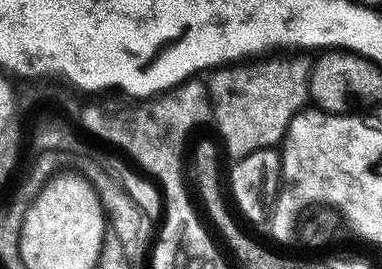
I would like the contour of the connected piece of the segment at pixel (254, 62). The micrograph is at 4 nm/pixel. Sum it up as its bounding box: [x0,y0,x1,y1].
[209,55,312,161]

